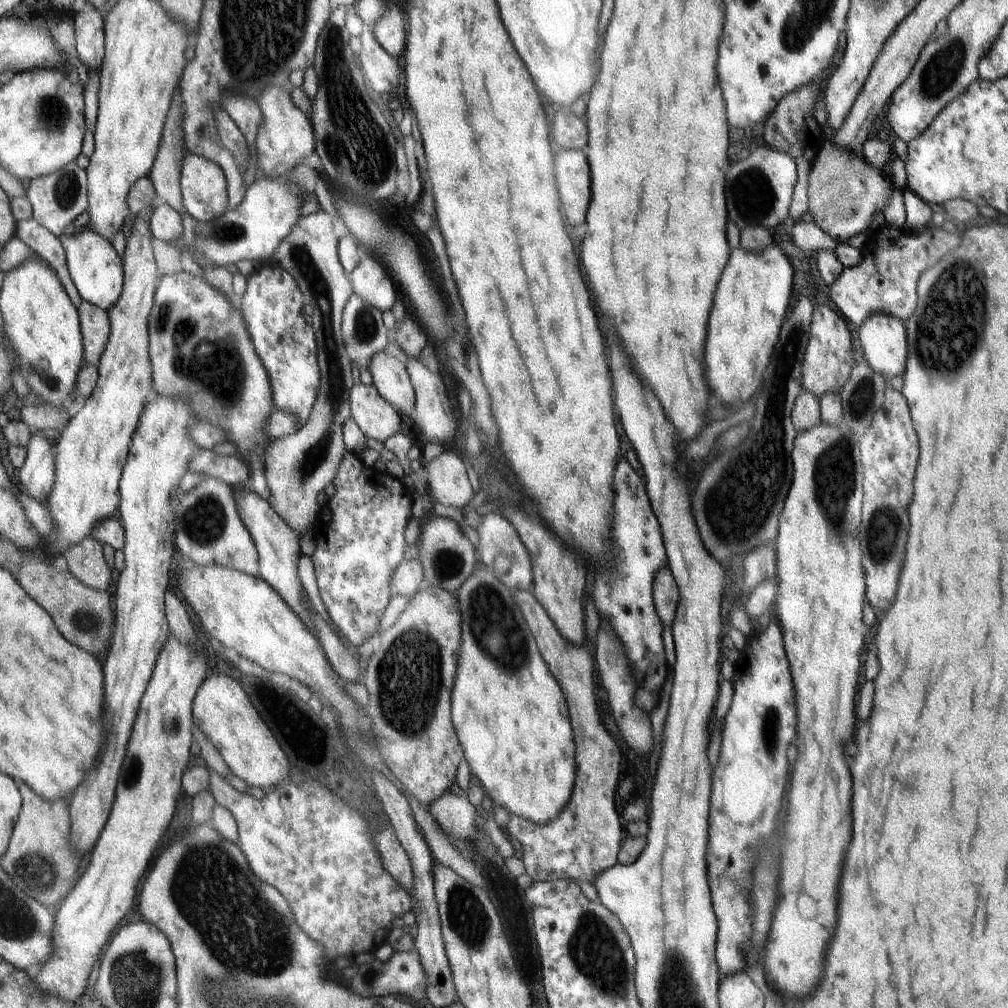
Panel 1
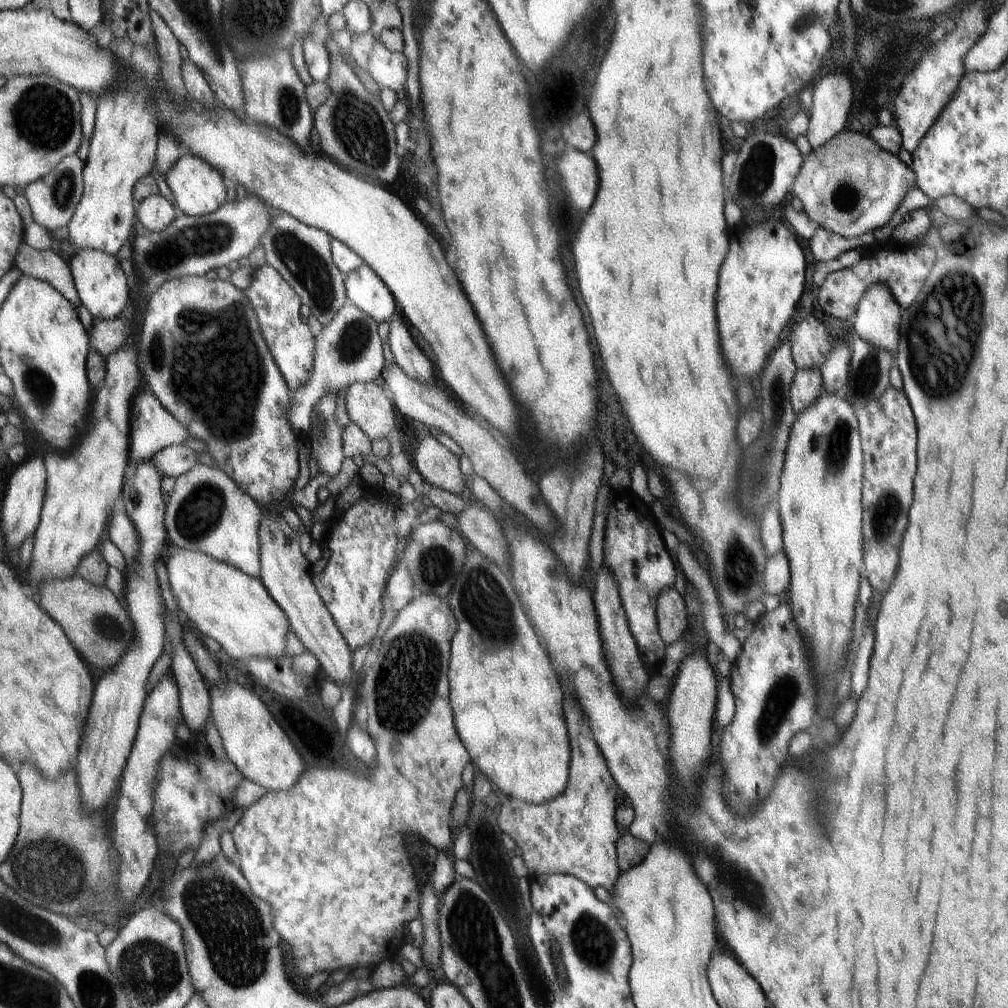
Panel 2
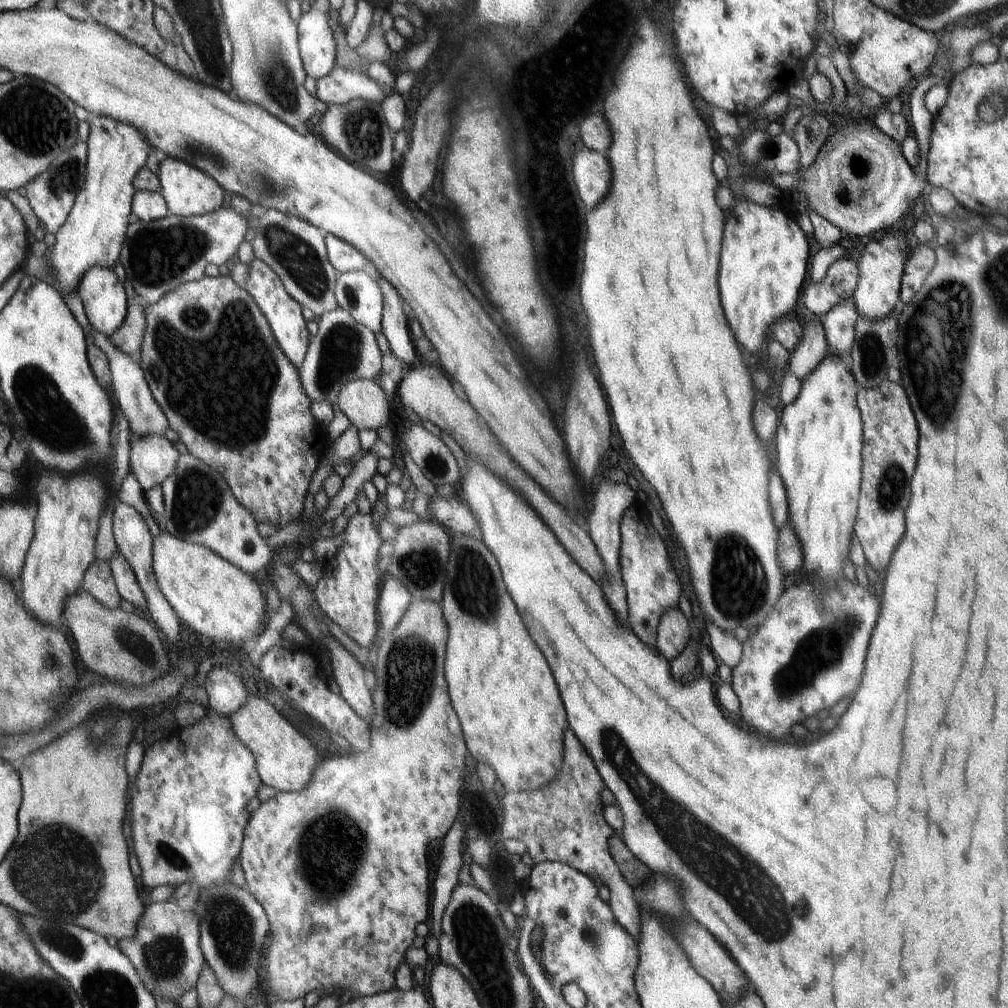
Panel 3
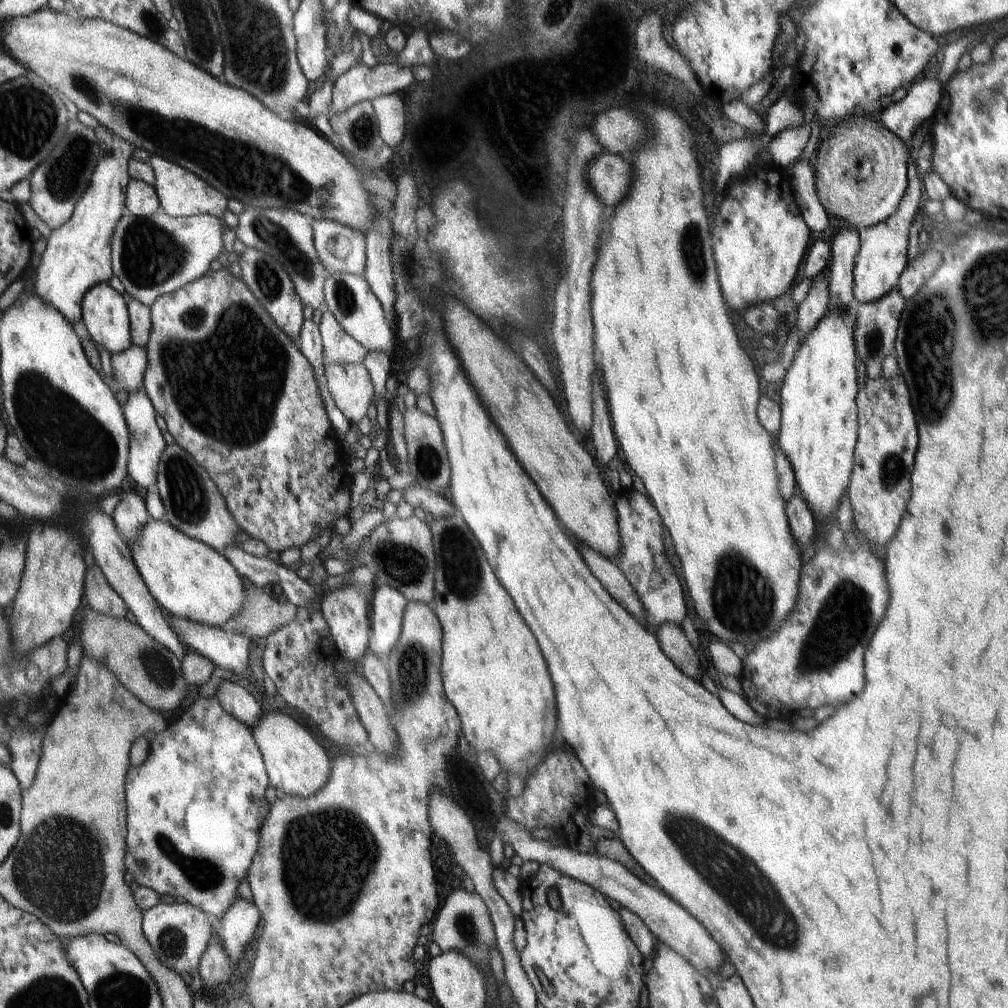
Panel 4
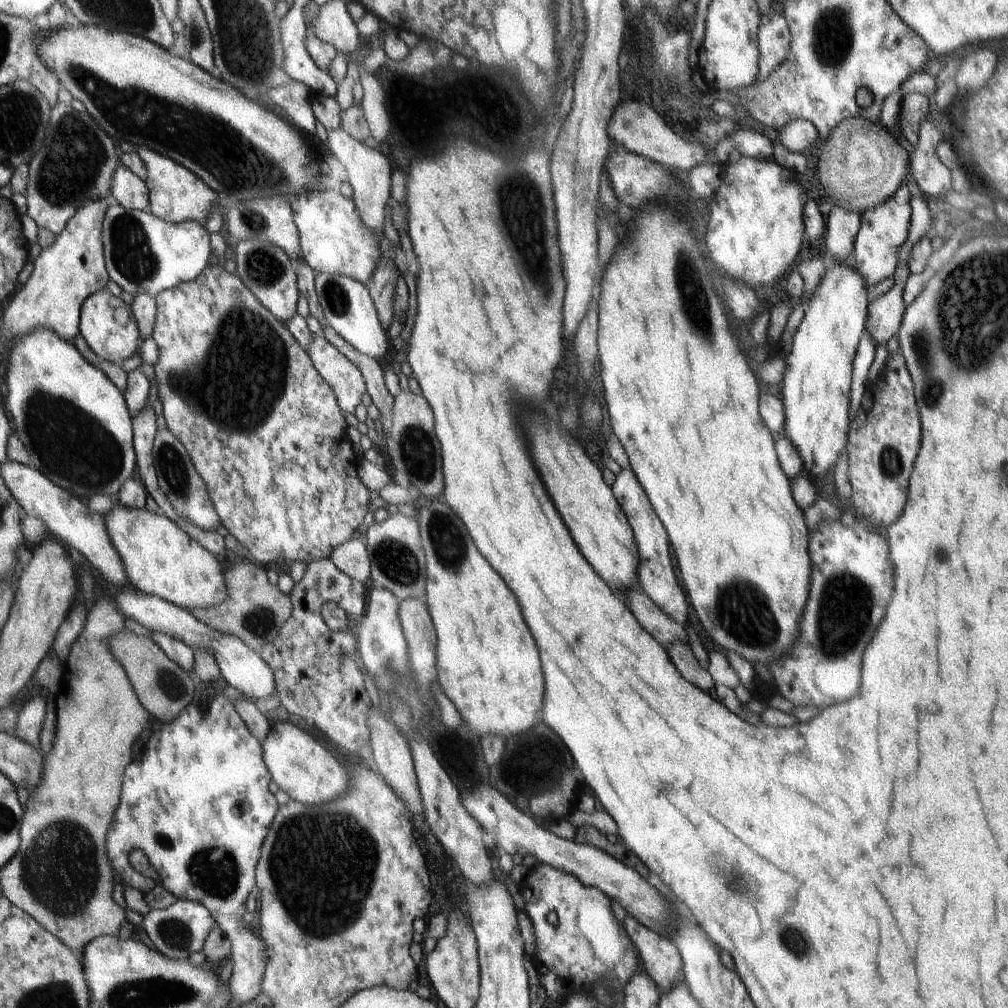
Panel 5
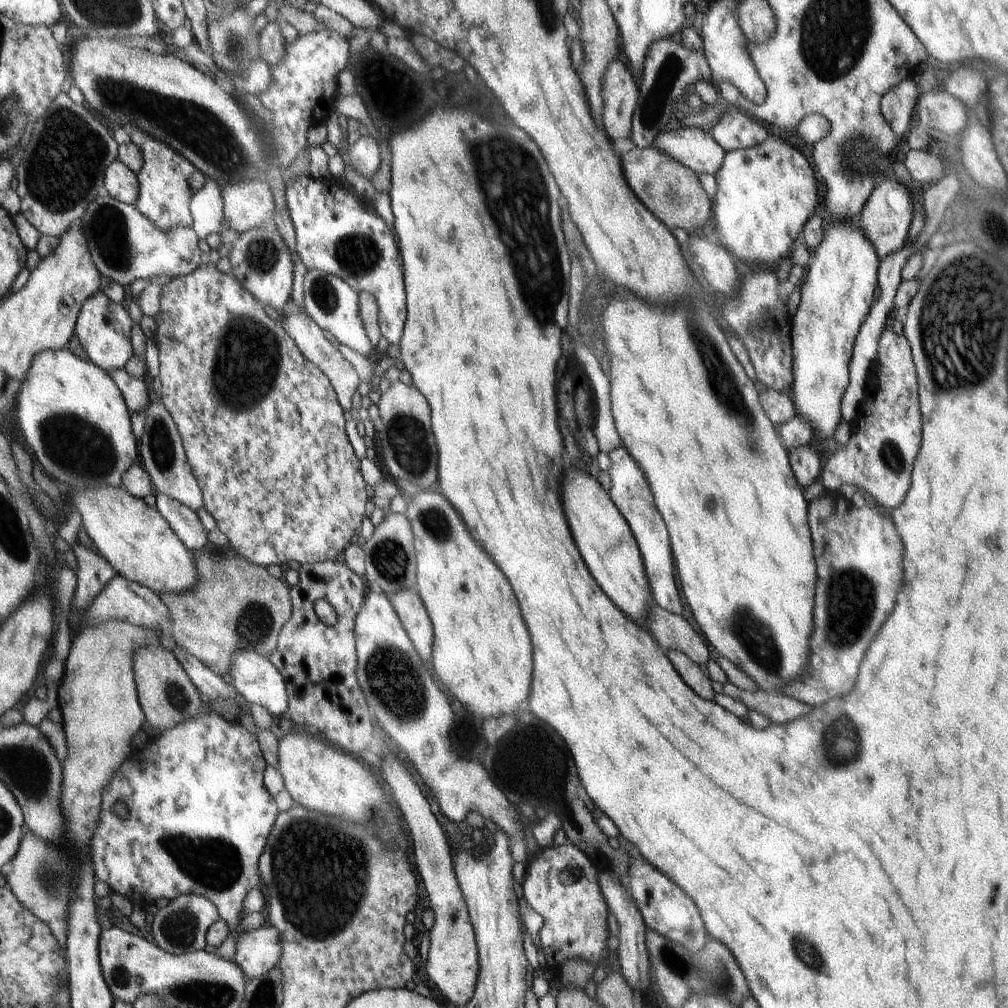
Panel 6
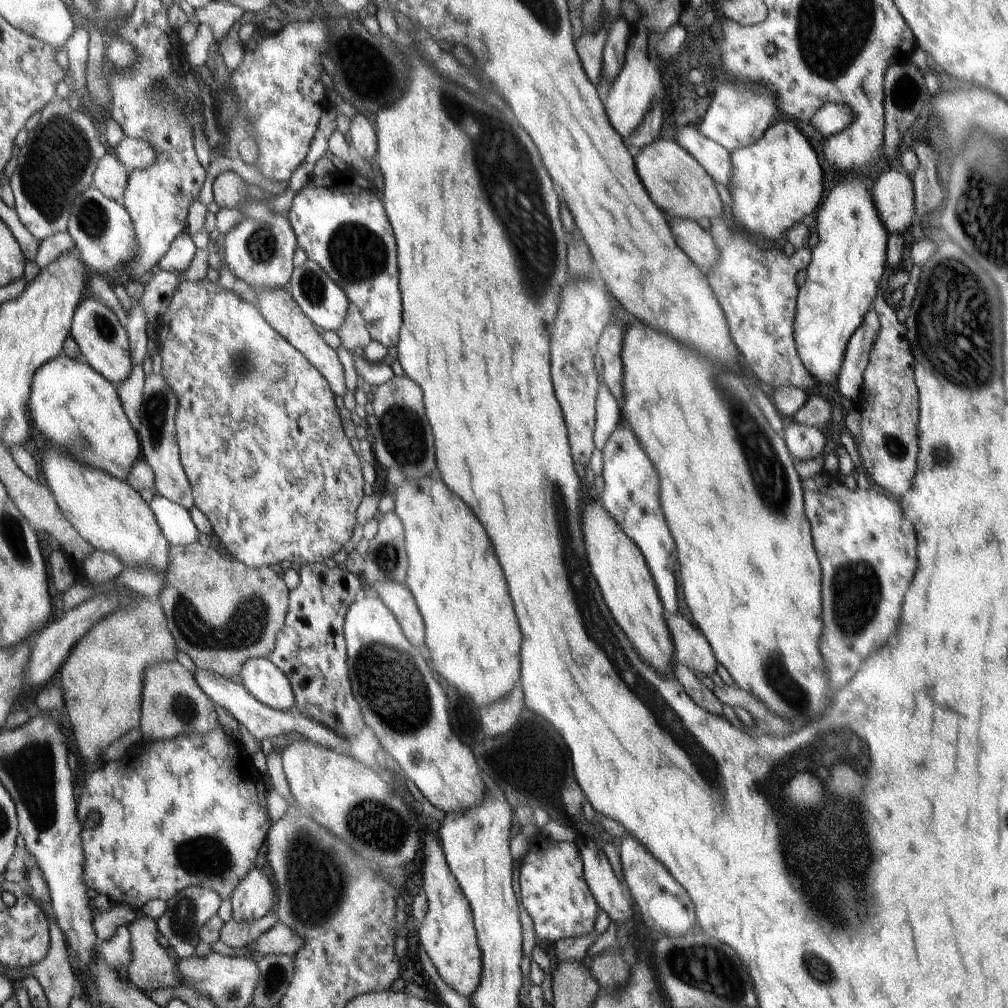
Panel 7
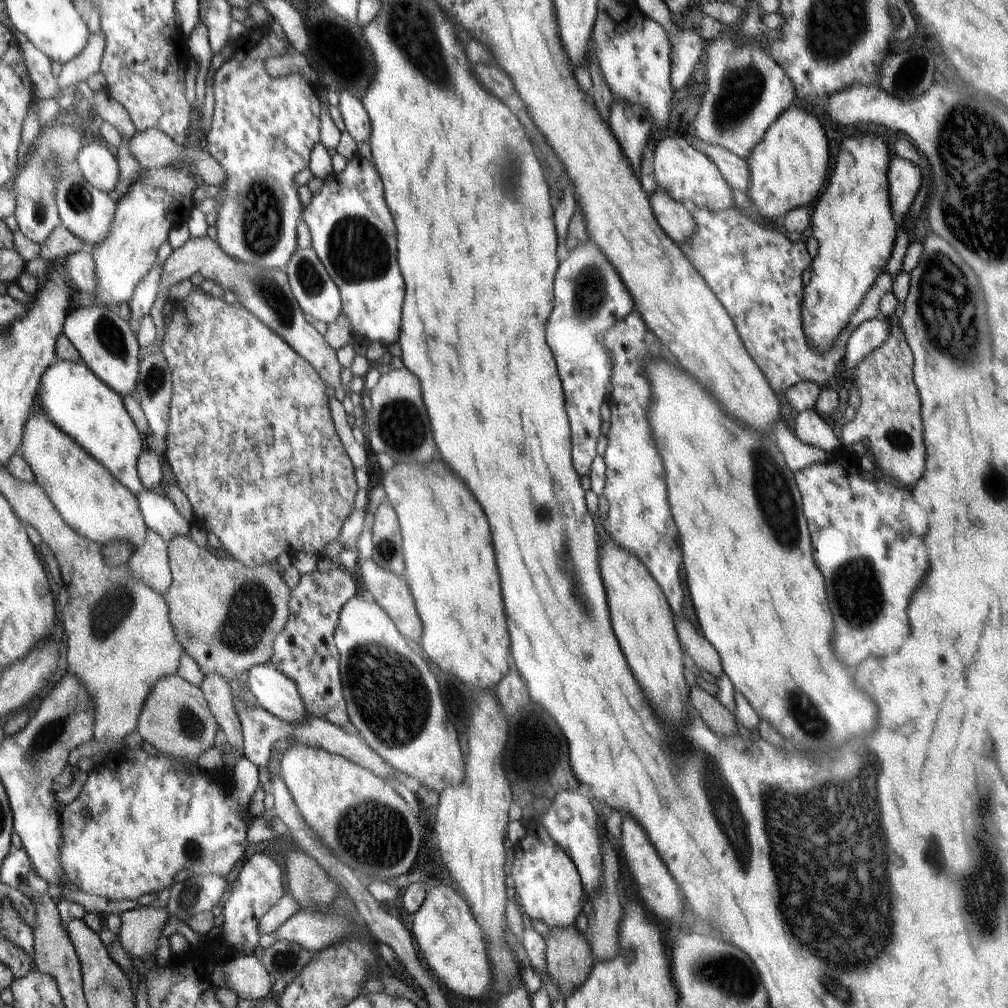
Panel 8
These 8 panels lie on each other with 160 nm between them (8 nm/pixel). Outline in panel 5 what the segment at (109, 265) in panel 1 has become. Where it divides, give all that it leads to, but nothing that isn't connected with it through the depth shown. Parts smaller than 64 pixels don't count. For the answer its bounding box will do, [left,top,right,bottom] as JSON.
[79,290,140,364]

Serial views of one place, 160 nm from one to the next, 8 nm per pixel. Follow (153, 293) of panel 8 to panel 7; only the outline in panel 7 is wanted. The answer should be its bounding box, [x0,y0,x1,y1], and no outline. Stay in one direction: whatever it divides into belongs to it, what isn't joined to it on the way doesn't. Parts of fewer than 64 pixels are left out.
[125,301,148,365]

